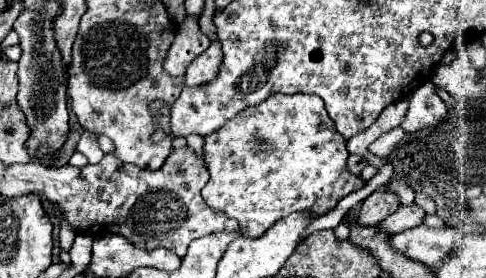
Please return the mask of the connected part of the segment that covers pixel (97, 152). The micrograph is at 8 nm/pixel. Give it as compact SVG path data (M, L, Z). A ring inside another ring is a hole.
M87 131L81 135L81 141L77 145L77 151L81 151L89 159L89 163L99 163L101 157L103 157L103 151L99 149L97 139L93 139L93 135L87 133Z

